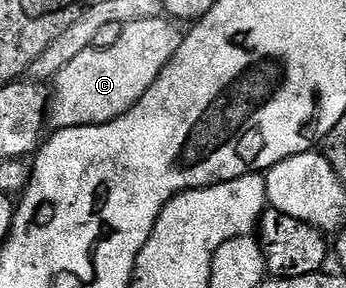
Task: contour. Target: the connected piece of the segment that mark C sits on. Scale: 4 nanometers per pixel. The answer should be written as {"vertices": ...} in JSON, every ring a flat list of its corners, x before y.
{"vertices":[[169,17,153,18,152,20,136,20,122,28,120,40,112,44,112,48,93,48,80,52,76,60,72,60,52,79,52,89,48,94,48,122,54,130,76,128,77,126,95,126,116,120,128,112,152,88,156,76,176,56,176,48,180,48,183,31]]}

